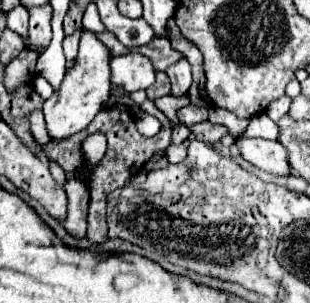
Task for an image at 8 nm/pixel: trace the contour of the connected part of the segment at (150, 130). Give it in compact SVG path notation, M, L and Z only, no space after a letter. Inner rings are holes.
M138 110L138 112L136 112L136 128L138 128L138 132L140 132L142 136L148 136L148 138L150 138L150 136L154 136L156 132L160 132L162 124L160 124L154 116Z

